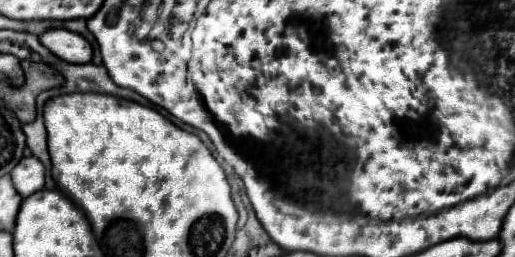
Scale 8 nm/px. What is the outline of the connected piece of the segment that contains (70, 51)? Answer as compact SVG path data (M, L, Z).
M49 30L41 38L41 44L47 46L49 50L59 56L62 60L71 64L85 64L92 59L92 47L89 42L69 30Z

